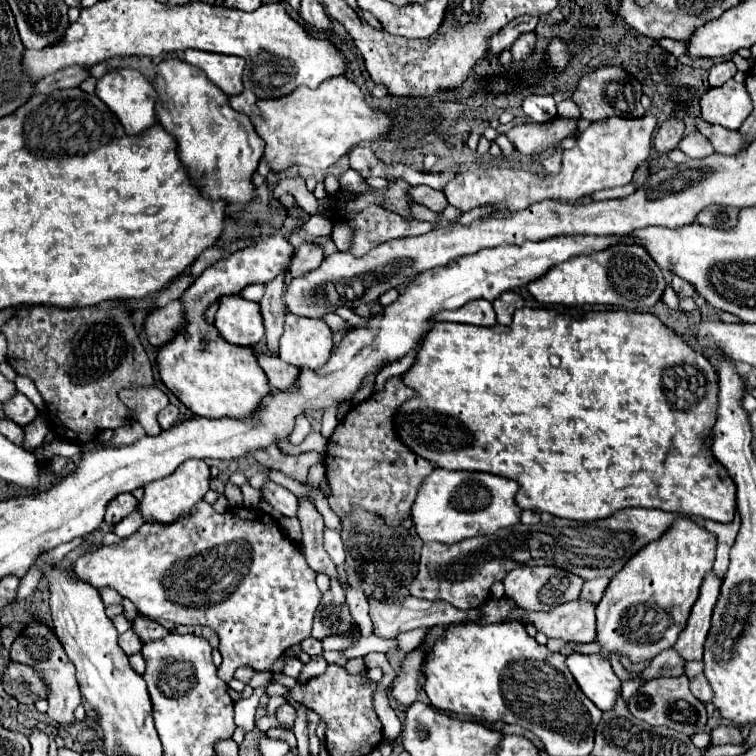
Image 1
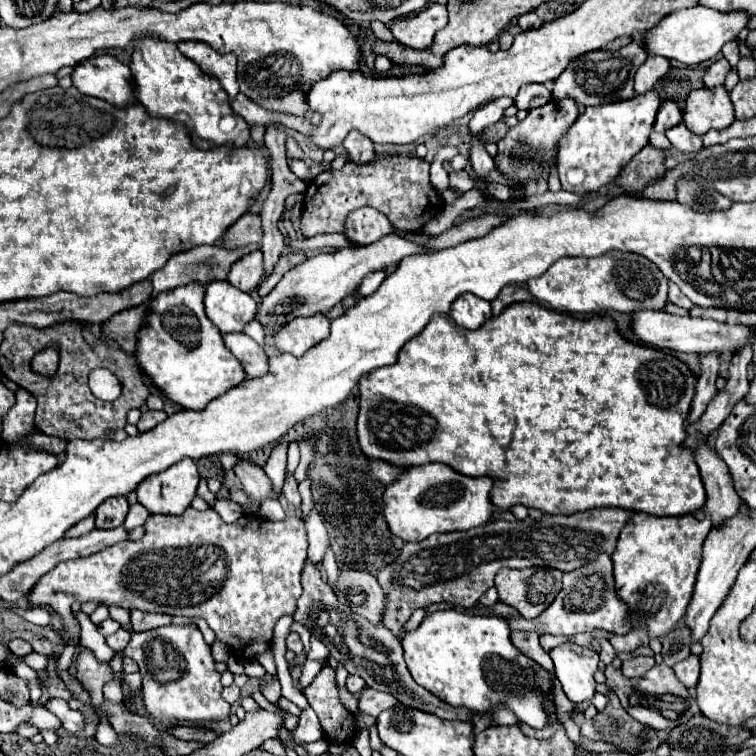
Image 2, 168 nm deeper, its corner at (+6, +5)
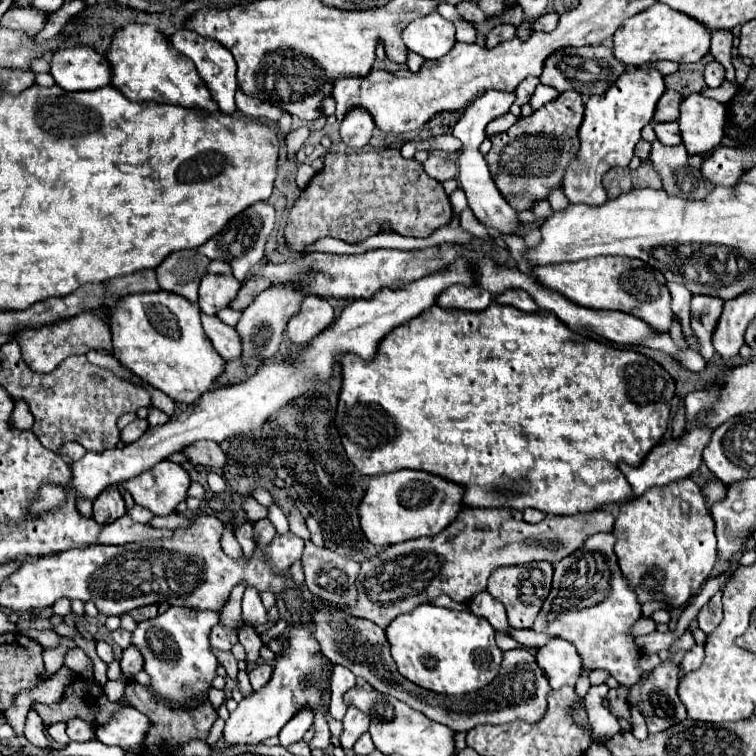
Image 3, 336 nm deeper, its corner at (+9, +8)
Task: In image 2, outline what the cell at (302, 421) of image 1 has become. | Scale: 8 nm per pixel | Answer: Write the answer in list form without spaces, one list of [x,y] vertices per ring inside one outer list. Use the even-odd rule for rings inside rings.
[[[280,445],[272,451],[264,471],[270,477],[274,491],[282,491],[282,485],[284,485],[284,479],[286,479],[286,445]]]

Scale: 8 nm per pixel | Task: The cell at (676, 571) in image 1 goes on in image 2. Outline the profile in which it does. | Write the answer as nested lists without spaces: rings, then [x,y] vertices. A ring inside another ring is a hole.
[[[632,513],[622,533],[618,535],[614,561],[616,591],[622,601],[628,601],[632,627],[646,625],[650,637],[664,637],[672,631],[686,613],[686,605],[694,593],[694,577],[702,561],[702,543],[710,533],[710,519],[698,521],[692,513],[682,517],[654,517]]]

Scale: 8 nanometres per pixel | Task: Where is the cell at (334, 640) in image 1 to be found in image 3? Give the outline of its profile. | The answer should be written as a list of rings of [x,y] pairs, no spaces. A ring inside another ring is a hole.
[[[329,690],[323,692],[323,698],[315,710],[315,736],[311,740],[311,748],[327,748],[329,740],[331,740],[331,732],[327,726],[327,710],[329,710],[329,702],[331,702],[331,694]]]

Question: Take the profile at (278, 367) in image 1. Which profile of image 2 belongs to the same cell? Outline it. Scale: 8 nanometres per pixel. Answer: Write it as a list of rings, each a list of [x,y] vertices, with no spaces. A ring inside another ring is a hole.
[[[224,333],[224,345],[242,363],[248,377],[260,377],[268,371],[268,357],[264,349],[244,333]]]

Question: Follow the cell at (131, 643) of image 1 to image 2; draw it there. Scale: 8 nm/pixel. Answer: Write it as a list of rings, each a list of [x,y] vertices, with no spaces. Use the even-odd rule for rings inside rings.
[[[118,629],[114,635],[106,637],[106,643],[108,643],[114,651],[122,651],[122,649],[128,645],[128,641],[130,641],[130,633],[124,631],[124,629]]]

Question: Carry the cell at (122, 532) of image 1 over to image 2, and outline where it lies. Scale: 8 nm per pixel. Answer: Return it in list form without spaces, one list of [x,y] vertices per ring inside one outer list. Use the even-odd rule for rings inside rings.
[[[136,503],[136,505],[132,505],[130,507],[130,511],[128,511],[128,517],[126,517],[126,521],[124,521],[124,527],[130,531],[130,529],[134,529],[134,527],[140,527],[140,525],[144,525],[144,521],[150,517],[150,513],[146,511],[146,507],[142,507],[140,503]]]

